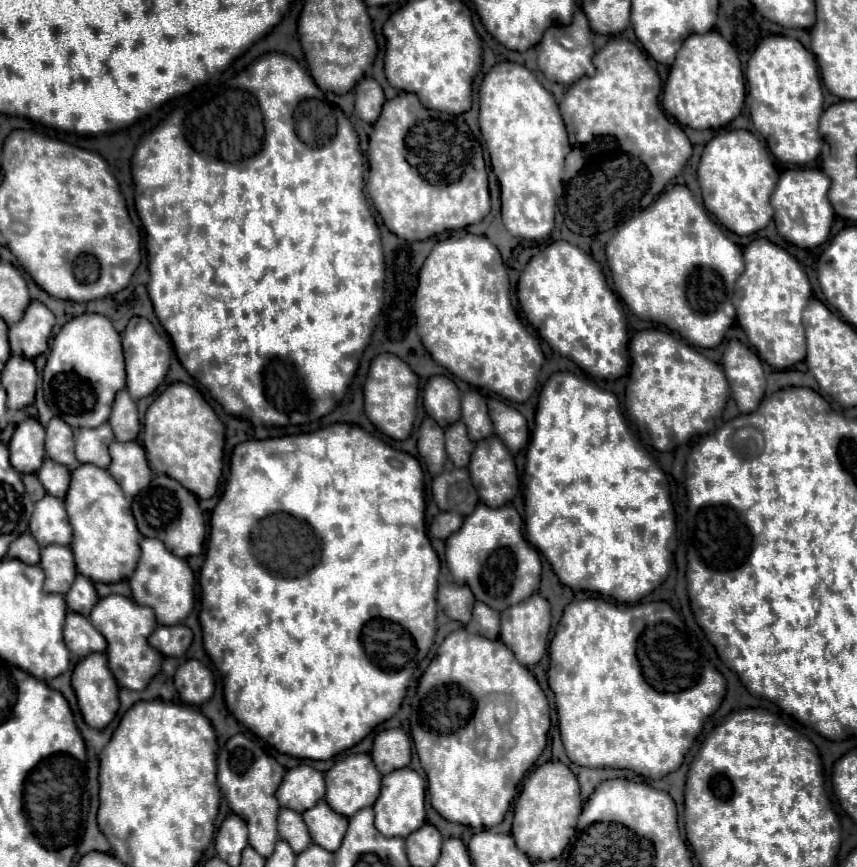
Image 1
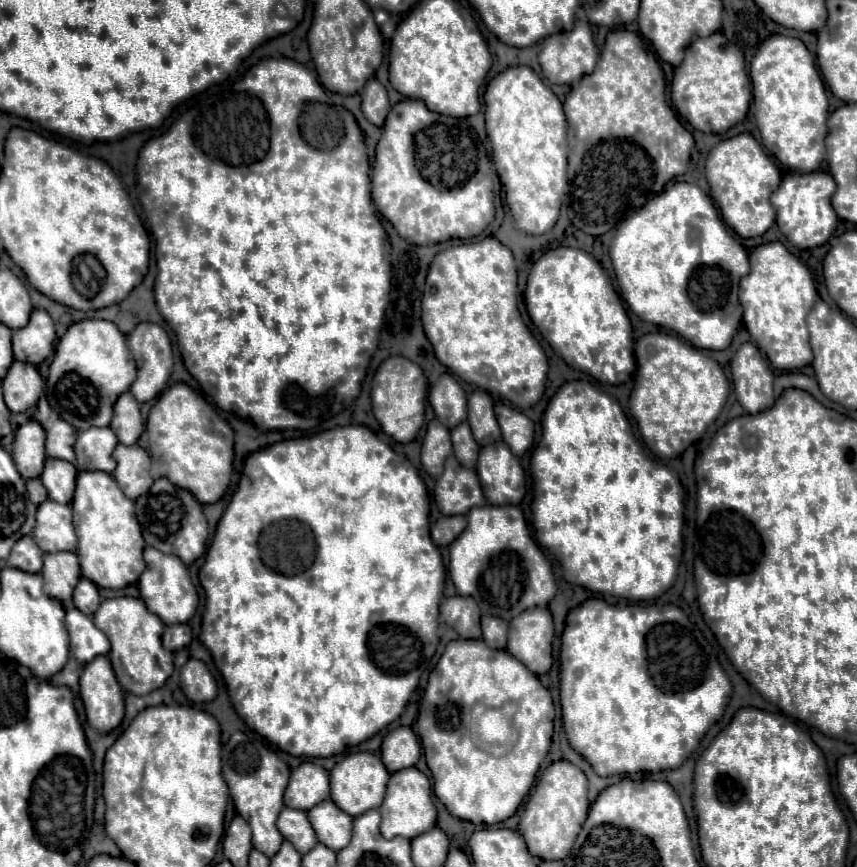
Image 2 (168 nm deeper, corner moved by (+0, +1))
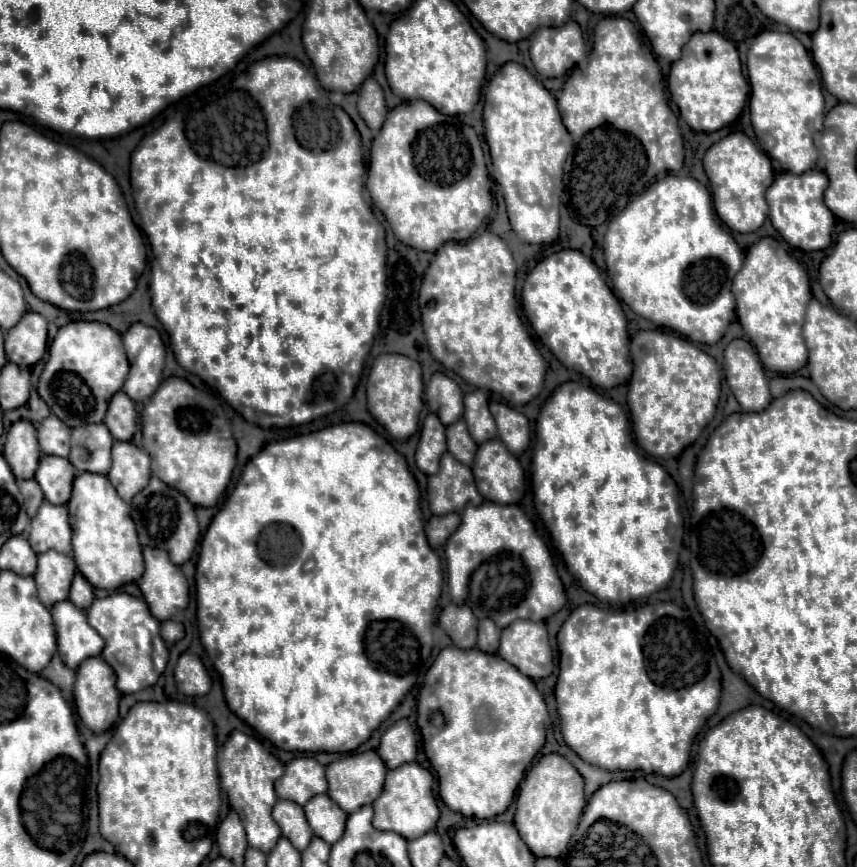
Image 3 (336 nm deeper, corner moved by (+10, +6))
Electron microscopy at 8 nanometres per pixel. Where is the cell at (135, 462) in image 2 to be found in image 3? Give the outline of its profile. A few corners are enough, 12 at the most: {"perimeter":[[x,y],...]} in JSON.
{"perimeter":[[133,442],[113,444],[107,478],[131,502],[151,478],[149,454]]}

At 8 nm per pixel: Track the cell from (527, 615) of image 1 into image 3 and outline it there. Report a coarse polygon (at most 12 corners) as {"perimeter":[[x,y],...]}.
{"perimeter":[[543,622],[503,630],[503,660],[533,680],[553,674]]}

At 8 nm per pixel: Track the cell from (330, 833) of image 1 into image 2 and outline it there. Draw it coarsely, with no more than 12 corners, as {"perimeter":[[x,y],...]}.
{"perimeter":[[331,799],[307,811],[319,843],[339,851],[351,841],[353,817]]}

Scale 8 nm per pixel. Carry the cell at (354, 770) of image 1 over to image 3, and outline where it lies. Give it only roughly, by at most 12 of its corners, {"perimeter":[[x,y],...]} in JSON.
{"perimeter":[[375,750],[327,766],[327,794],[347,814],[381,794]]}

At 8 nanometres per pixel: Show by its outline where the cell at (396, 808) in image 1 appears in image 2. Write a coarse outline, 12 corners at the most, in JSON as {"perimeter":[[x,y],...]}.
{"perimeter":[[393,773],[379,807],[381,833],[413,839],[437,819],[429,779]]}

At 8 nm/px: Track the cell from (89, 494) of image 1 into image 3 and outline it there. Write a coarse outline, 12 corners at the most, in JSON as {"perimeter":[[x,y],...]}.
{"perimeter":[[103,474],[67,504],[73,554],[95,588],[145,570],[129,504]]}

